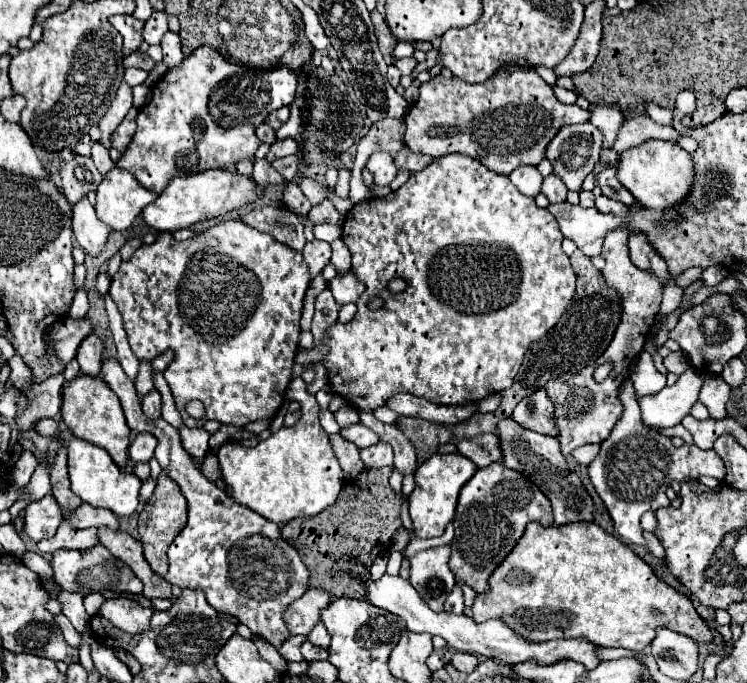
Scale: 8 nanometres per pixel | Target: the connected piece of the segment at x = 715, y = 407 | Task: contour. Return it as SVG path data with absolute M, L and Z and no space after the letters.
M714 374L704 376L704 384L700 390L699 401L707 408L712 418L722 418L726 416L726 402L730 398L730 386Z

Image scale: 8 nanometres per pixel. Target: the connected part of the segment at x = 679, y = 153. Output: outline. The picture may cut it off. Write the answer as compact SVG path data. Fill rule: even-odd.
M650 140L642 146L630 148L620 154L616 176L642 206L652 210L668 210L680 206L690 196L690 190L694 188L696 170L692 156L686 150L682 150L678 144Z

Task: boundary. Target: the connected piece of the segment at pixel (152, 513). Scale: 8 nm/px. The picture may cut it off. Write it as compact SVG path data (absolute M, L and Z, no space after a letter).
M162 470L152 498L146 502L144 510L140 512L140 542L144 546L144 558L148 560L150 568L158 576L166 574L166 570L168 570L166 550L174 542L174 538L182 532L184 526L186 526L186 500L182 496L178 484L174 484L174 480L170 480L168 474Z

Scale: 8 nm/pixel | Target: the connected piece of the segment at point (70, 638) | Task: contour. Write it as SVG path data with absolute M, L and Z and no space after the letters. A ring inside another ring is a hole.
M64 614L54 616L54 618L56 618L56 624L60 626L66 642L68 642L70 646L74 646L74 648L80 648L80 646L82 646L82 636L80 636L80 632L70 624L70 620L68 620Z

